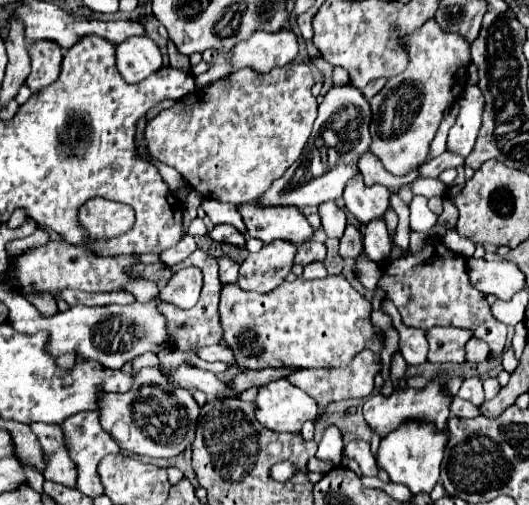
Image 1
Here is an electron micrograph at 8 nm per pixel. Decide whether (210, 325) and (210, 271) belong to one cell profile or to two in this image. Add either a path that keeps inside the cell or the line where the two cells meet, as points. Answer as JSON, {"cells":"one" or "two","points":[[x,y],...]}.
{"cells":"one","points":[[213,299]]}

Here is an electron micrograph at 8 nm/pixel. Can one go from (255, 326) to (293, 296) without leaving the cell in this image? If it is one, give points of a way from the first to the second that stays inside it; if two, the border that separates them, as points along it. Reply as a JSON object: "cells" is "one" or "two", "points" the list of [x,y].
{"cells":"one","points":[[278,316]]}

